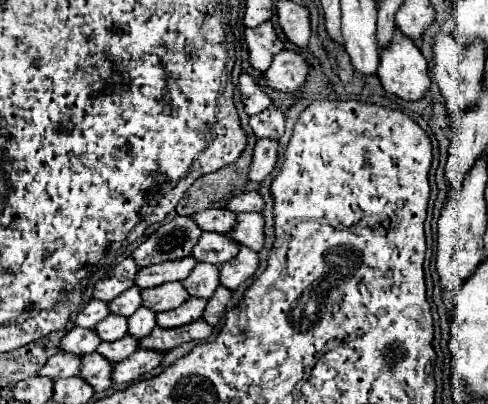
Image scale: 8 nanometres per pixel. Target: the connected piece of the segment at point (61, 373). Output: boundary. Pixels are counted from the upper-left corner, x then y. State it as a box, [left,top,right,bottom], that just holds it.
[38,352,80,380]

